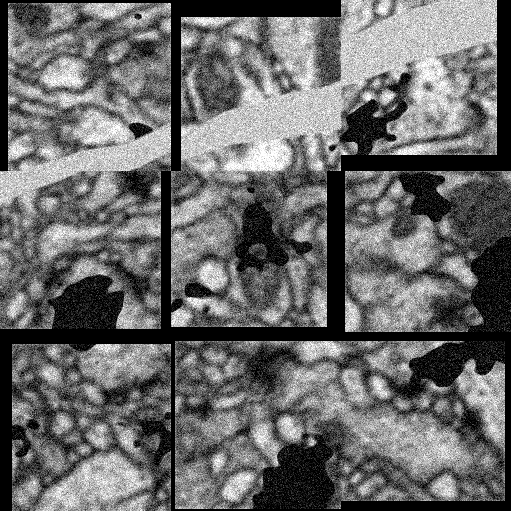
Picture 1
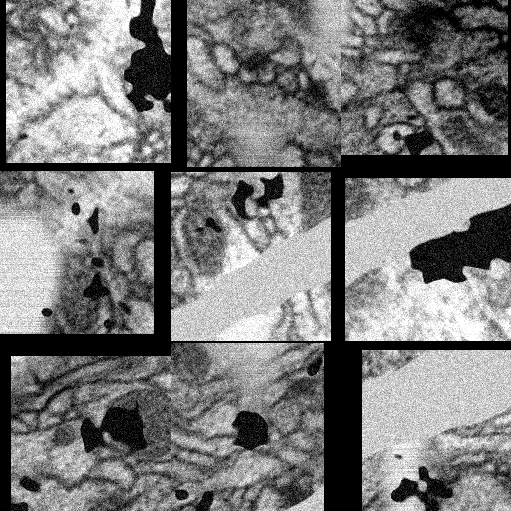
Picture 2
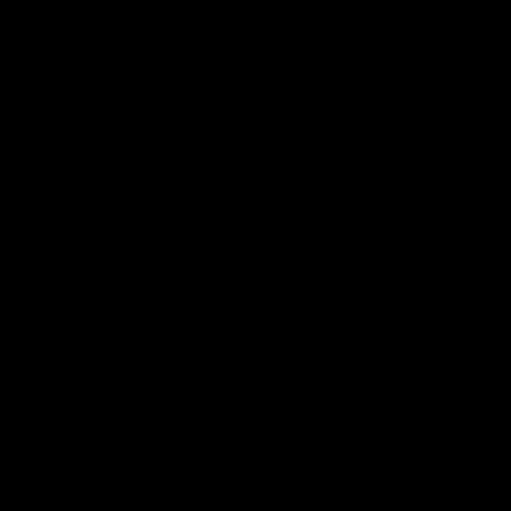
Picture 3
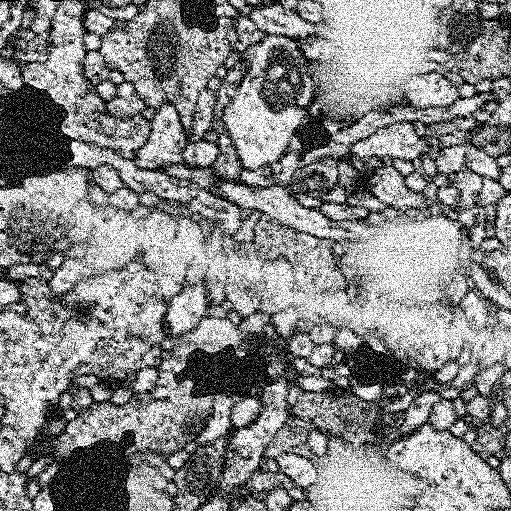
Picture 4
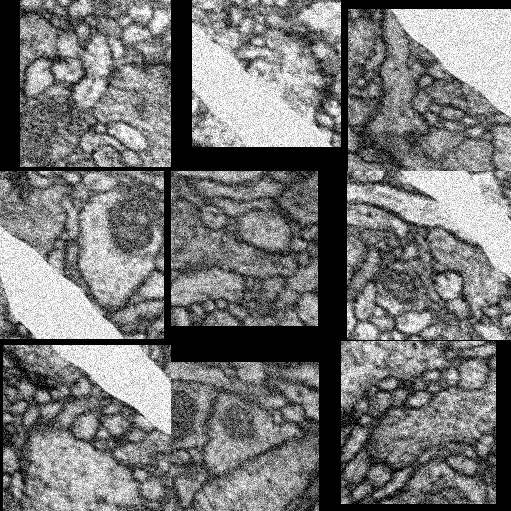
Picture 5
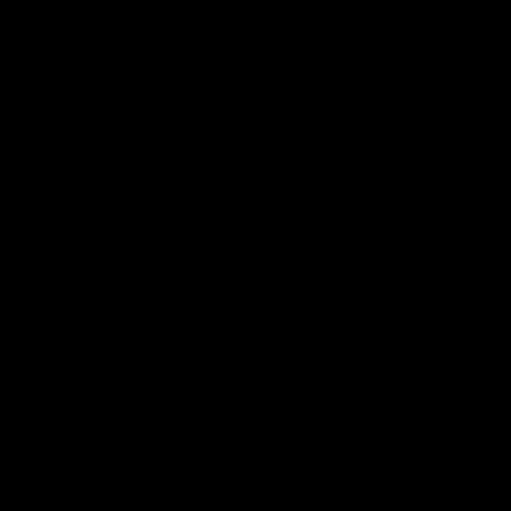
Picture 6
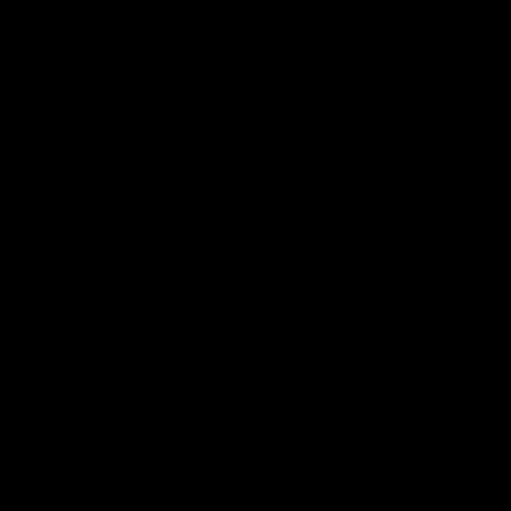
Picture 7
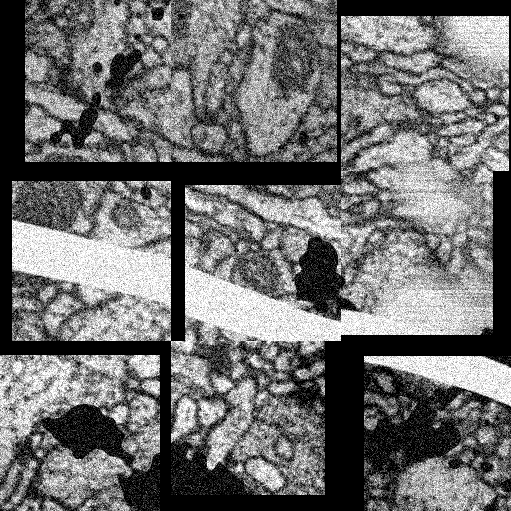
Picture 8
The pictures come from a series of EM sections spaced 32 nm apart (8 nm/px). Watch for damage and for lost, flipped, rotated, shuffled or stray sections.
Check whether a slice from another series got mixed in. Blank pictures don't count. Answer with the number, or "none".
none

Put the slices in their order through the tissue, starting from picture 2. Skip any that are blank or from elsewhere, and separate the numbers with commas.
2, 1, 4, 8, 5

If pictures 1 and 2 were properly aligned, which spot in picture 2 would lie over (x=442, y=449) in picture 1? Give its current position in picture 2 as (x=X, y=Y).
(x=286, y=119)

